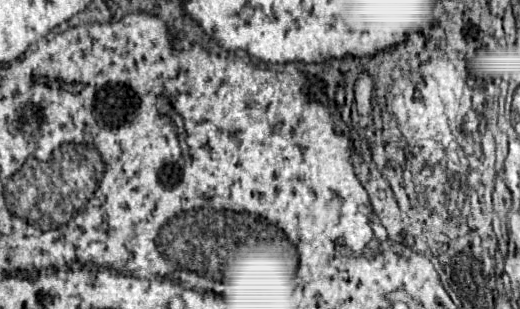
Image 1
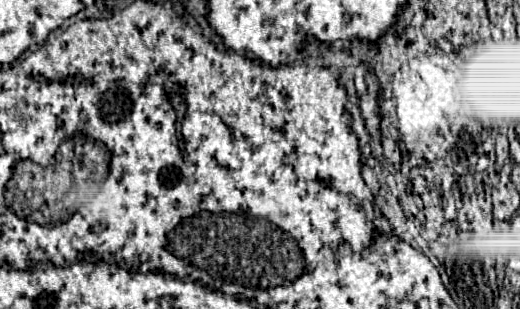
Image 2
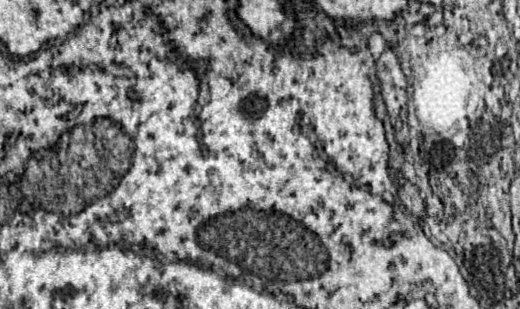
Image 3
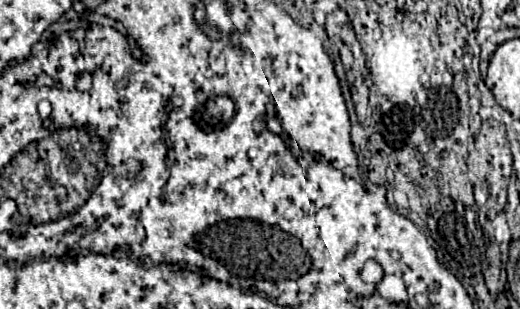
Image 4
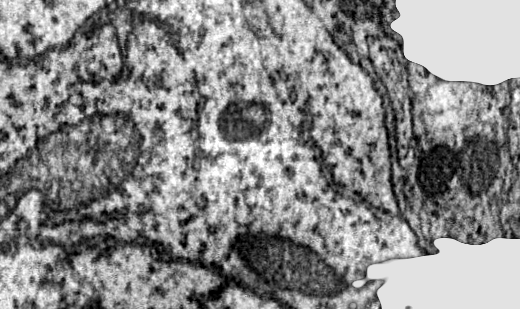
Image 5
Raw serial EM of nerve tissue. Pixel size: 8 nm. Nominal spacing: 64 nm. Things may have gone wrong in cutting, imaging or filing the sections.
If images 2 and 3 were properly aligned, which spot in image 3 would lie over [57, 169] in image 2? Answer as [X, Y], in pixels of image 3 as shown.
[76, 161]

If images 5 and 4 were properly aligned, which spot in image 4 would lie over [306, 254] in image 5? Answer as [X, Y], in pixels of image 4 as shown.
[287, 242]

